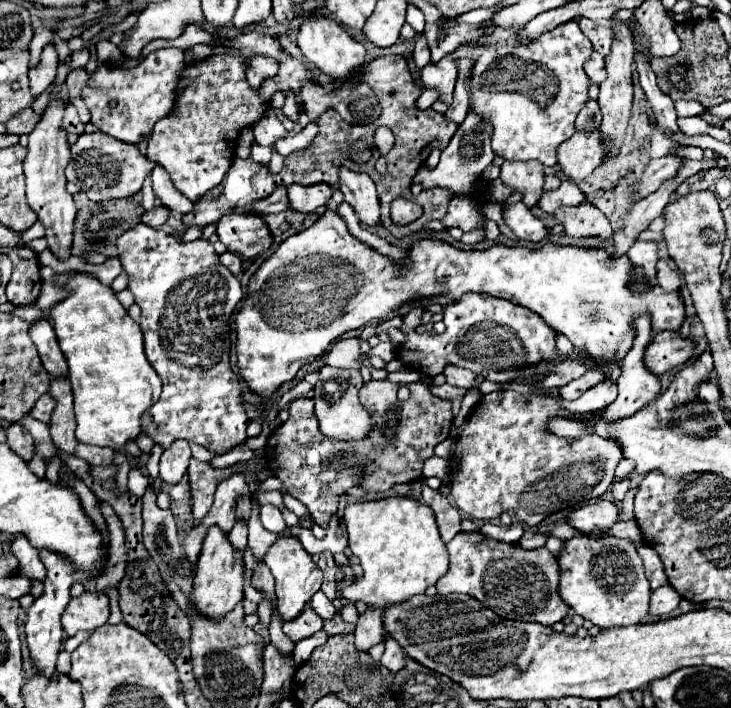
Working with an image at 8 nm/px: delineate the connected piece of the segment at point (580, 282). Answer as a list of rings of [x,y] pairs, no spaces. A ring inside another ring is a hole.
[[[326,209],[326,213],[304,231],[304,237],[308,243],[302,243],[302,233],[288,237],[276,253],[262,263],[256,275],[252,275],[248,291],[260,291],[260,287],[268,283],[272,271],[280,271],[280,267],[288,267],[288,263],[296,263],[296,259],[308,255],[322,261],[340,259],[354,269],[342,271],[342,279],[340,269],[336,273],[328,269],[328,281],[332,287],[336,275],[336,297],[328,297],[328,301],[324,297],[322,313],[312,313],[312,319],[292,319],[292,325],[286,327],[264,323],[264,315],[260,315],[260,307],[256,307],[256,295],[246,295],[246,301],[234,319],[236,355],[242,379],[248,389],[260,397],[270,397],[282,383],[292,381],[306,361],[322,357],[326,347],[342,333],[360,329],[372,319],[386,319],[390,311],[396,311],[400,305],[416,297],[434,299],[444,295],[450,301],[456,301],[470,291],[488,293],[532,309],[554,331],[564,333],[582,355],[588,355],[594,361],[616,363],[628,353],[628,347],[632,347],[632,319],[636,319],[636,315],[652,315],[654,333],[664,329],[678,331],[686,317],[678,293],[666,293],[660,287],[642,287],[642,291],[634,293],[634,283],[628,285],[630,279],[634,281],[634,271],[626,255],[624,259],[612,259],[606,251],[556,247],[552,243],[538,251],[506,245],[494,245],[488,251],[458,251],[448,243],[422,239],[410,249],[404,283],[400,269],[388,257],[358,243],[358,239],[348,233],[344,221],[340,221],[340,215],[332,209]]]

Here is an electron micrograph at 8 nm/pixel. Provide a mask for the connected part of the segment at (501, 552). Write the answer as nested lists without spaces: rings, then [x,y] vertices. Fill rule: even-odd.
[[[458,533],[446,547],[450,553],[450,569],[436,583],[440,595],[466,593],[504,619],[532,621],[546,627],[562,621],[568,613],[570,607],[558,595],[558,557],[546,547],[522,549],[520,545],[492,541],[482,533]]]

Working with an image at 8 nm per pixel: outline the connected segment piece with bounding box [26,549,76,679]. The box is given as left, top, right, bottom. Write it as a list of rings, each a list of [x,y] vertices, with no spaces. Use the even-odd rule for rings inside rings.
[[[40,549],[40,561],[46,567],[46,581],[44,581],[44,595],[38,597],[32,607],[28,609],[28,621],[26,621],[26,645],[30,651],[30,659],[34,663],[34,669],[52,679],[54,671],[56,671],[56,659],[62,647],[62,639],[64,639],[64,629],[60,623],[60,617],[70,601],[70,587],[74,583],[74,575],[76,569],[72,567],[72,563],[68,563],[68,559],[62,559],[60,555]]]

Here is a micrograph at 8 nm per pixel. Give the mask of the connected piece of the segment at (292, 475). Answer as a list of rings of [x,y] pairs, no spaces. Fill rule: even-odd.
[[[370,381],[366,383],[364,409],[370,413],[372,435],[362,441],[338,441],[324,437],[314,417],[312,399],[292,401],[288,421],[282,423],[268,439],[264,453],[266,465],[288,487],[288,493],[310,511],[320,527],[328,527],[338,511],[338,497],[350,487],[362,487],[368,493],[388,491],[398,483],[412,483],[422,477],[422,465],[434,455],[434,447],[448,439],[452,425],[452,403],[438,399],[424,383],[410,383],[410,399],[398,399],[398,383]]]

